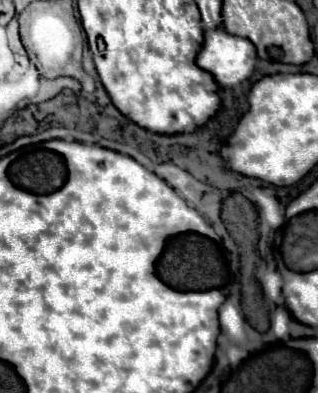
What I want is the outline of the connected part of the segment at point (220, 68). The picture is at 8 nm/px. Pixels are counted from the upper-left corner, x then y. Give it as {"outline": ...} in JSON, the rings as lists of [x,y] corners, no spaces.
{"outline":[[[222,27],[204,31],[196,65],[208,71],[220,87],[234,87],[246,81],[254,71],[254,63],[256,49],[248,39],[230,35]]]}

